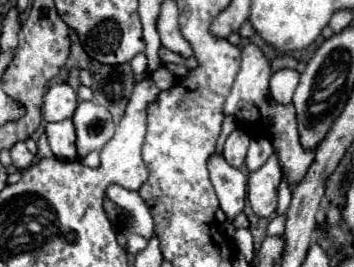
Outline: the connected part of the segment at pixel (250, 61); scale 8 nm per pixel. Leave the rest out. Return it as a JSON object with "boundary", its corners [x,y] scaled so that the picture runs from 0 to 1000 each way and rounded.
{"boundary":[[[698,161],[686,176],[686,228],[681,228],[675,281],[669,281],[669,296],[653,326],[653,348],[630,393],[630,423],[664,438],[675,476],[698,476],[692,491],[703,506],[749,506],[766,528],[777,581],[788,588],[788,618],[794,618],[805,670],[816,678],[816,693],[833,693],[867,655],[867,633],[879,625],[879,610],[890,596],[890,558],[856,558],[856,543],[845,528],[833,401],[822,386],[788,393],[766,363],[766,348],[760,348],[760,258],[766,258],[766,243],[760,243],[754,213],[743,206],[743,191],[726,169]]]}

